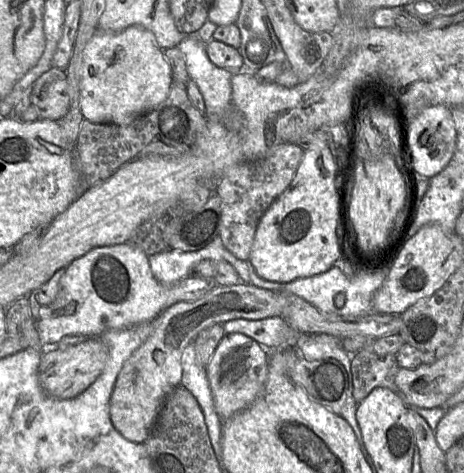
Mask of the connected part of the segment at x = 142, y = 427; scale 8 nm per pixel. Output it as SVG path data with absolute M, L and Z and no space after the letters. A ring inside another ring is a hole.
M239 283L231 286L218 285L205 296L193 301L178 302L163 311L154 322L150 337L124 362L110 400L110 417L114 427L128 440L144 443L159 417L169 394L180 385L182 379L182 354L185 348L194 344L198 334L215 324L224 324L232 319L266 319L282 317L286 299L279 292L259 288L252 284Z

